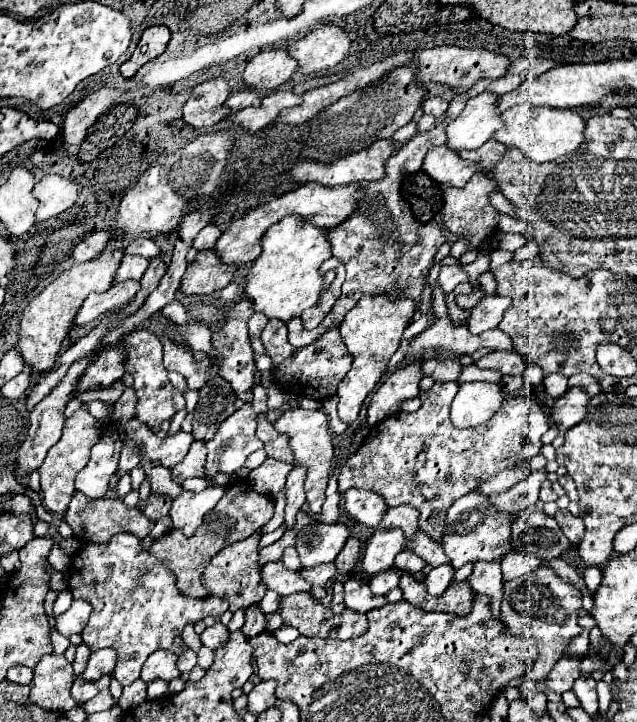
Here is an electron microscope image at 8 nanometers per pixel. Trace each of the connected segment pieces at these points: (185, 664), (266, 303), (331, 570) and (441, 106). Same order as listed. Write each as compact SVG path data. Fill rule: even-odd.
M184 645L184 649L178 653L178 661L176 661L176 667L180 673L186 673L190 671L192 667L196 665L196 653Z
M286 217L266 231L260 241L262 253L250 263L244 295L256 305L254 311L264 313L268 319L290 321L300 317L300 313L318 303L324 287L318 287L318 269L322 261L332 257L330 241L326 239L326 229L304 223L300 217Z
M330 563L330 565L318 565L318 567L314 567L314 569L302 569L302 571L300 571L300 575L302 575L308 583L312 583L310 595L312 595L314 599L322 599L322 597L326 595L326 583L328 583L328 579L330 579L334 573L336 573L334 563Z
M434 97L434 99L428 99L424 103L424 113L433 115L435 118L439 118L446 113L448 109L448 101L440 99L440 97Z

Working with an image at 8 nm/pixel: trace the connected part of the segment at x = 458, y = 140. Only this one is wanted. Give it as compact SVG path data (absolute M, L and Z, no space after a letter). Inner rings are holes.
M480 93L478 97L468 99L462 115L446 125L446 147L452 151L478 149L492 139L494 131L500 127L502 119L496 113L496 95Z

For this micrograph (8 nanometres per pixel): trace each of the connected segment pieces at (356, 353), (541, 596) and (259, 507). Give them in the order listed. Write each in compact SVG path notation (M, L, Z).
M362 295L362 299L346 313L342 321L342 339L346 347L352 353L352 369L346 373L346 379L338 385L338 417L344 423L354 423L362 401L370 393L370 389L378 383L382 377L390 357L400 345L400 335L410 323L410 317L414 315L414 301L412 299L400 299L400 301L390 301L384 295Z
M540 567L530 575L504 583L502 619L506 623L506 631L510 631L510 635L514 637L534 639L538 645L538 659L534 661L532 669L524 673L526 679L532 681L546 679L548 671L562 657L568 641L582 631L576 613L580 607L582 607L582 593L574 585L564 583L552 569Z
M232 483L226 487L226 491L224 491L222 499L216 503L216 507L206 513L206 519L204 519L202 527L196 531L196 535L184 537L178 531L170 531L164 537L160 537L158 541L154 541L148 551L156 559L160 559L166 569L170 569L174 573L178 591L186 593L188 597L204 597L206 589L200 583L200 575L202 575L204 567L208 565L208 561L212 559L212 555L216 555L222 547L242 541L242 539L250 537L252 533L256 533L262 525L266 525L272 519L272 515L274 515L274 499L272 497L256 493L248 483Z

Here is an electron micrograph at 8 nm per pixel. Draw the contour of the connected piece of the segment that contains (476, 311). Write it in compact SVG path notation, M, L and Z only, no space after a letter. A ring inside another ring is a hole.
M484 295L480 303L472 309L470 319L466 321L466 327L472 335L480 335L488 329L496 329L504 311L510 307L510 299L502 295Z

